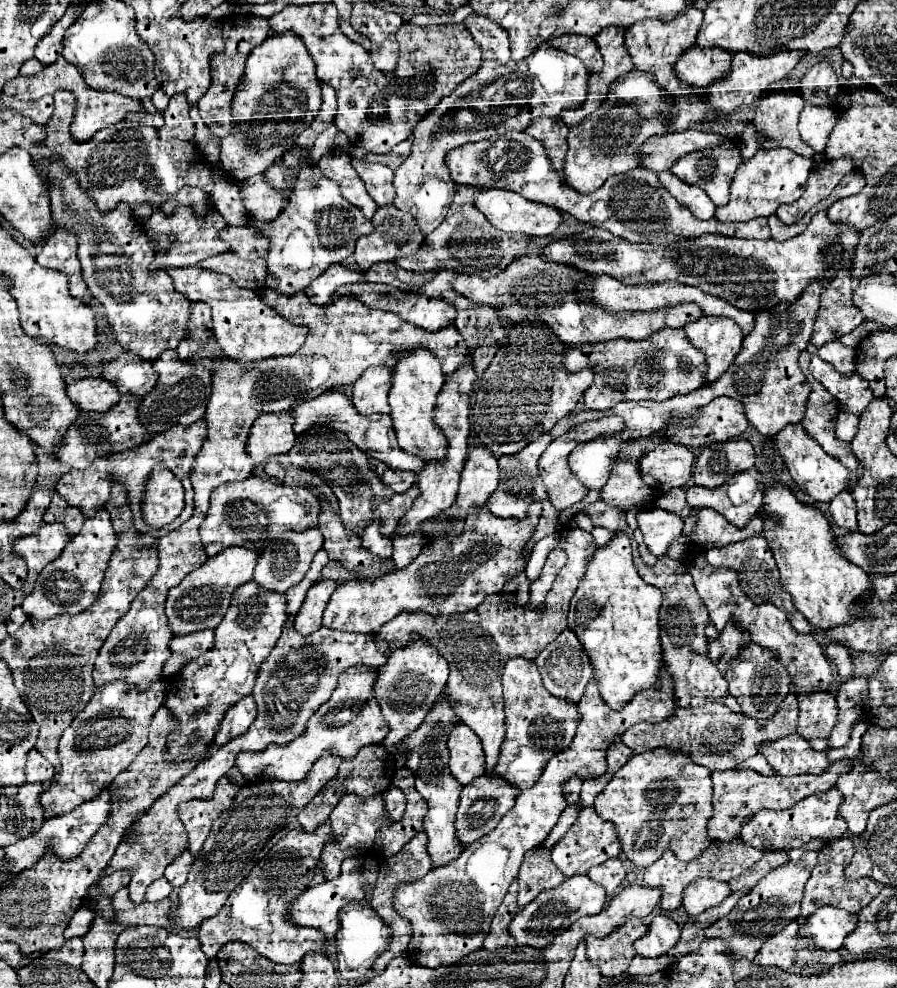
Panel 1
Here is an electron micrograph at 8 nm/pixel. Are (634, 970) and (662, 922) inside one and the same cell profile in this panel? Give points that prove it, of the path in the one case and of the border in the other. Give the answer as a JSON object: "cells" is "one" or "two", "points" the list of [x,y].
{"cells":"two","points":[[636,954],[648,958],[657,958],[663,956],[664,954],[668,954]]}

